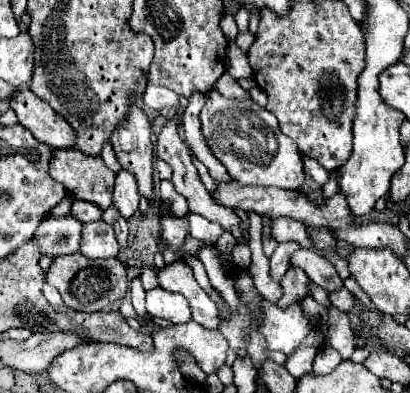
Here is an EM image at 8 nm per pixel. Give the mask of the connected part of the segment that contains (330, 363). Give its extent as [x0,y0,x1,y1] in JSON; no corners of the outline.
[314,345,342,375]

